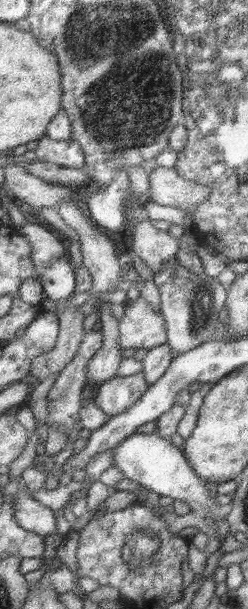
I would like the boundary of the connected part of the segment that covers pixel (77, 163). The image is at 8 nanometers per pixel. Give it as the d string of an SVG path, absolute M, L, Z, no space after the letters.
M47 136L39 139L35 149L35 158L50 162L63 168L80 169L84 166L84 154L75 140L53 140Z

